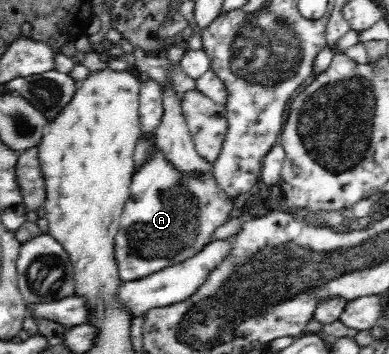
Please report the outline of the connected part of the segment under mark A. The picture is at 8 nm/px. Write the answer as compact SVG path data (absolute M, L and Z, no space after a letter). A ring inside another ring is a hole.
M157 150L155 158L148 157L134 172L130 183L129 199L124 205L113 245L117 276L123 282L141 279L197 255L211 241L215 229L228 221L234 212L234 201L217 193L217 182L213 181L212 173L197 179L182 177L165 161L161 150Z

